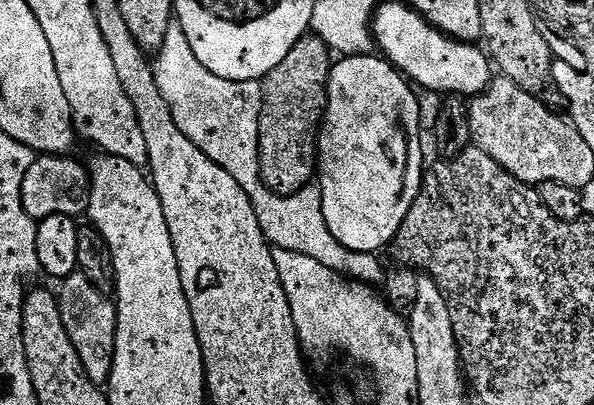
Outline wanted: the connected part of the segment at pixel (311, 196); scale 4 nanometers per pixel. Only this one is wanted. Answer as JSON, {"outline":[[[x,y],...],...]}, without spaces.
{"outline":[[[173,25],[166,33],[166,41],[154,59],[154,70],[158,89],[164,91],[170,113],[174,113],[174,121],[178,121],[178,129],[182,129],[214,165],[226,169],[226,173],[242,185],[258,213],[262,233],[273,247],[306,253],[306,257],[322,261],[326,269],[334,269],[334,273],[357,283],[383,284],[386,267],[376,260],[379,258],[371,250],[346,249],[326,225],[319,186],[309,185],[299,195],[275,195],[264,183],[260,176],[260,110],[264,92],[259,82],[226,81],[226,77],[210,73],[210,69],[194,57],[194,49],[190,49],[190,41],[186,41],[186,33],[182,33],[178,25]]]}

